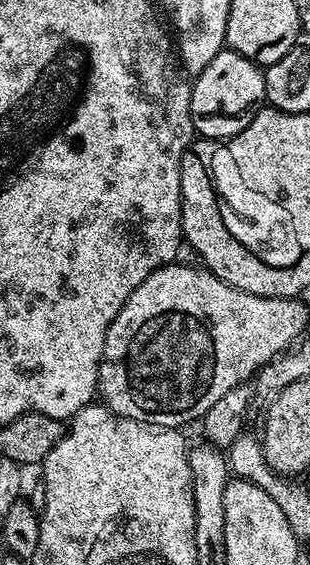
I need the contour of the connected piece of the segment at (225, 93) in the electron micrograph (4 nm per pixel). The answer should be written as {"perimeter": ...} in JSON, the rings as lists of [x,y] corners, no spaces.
{"perimeter":[[[224,48],[191,82],[191,119],[196,135],[226,140],[241,132],[267,102],[263,70],[236,50]]]}

